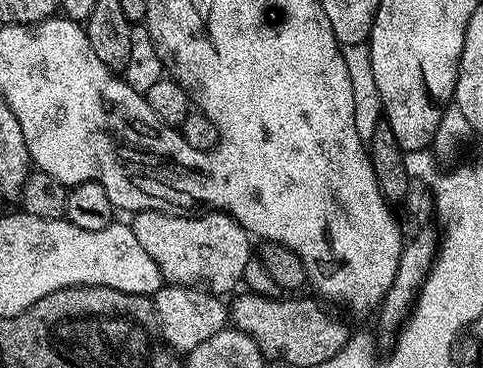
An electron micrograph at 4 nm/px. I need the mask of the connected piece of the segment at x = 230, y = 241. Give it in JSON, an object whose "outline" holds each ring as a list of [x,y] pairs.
{"outline":[[[162,211],[135,212],[134,221],[130,226],[134,237],[138,237],[138,245],[150,253],[154,265],[158,265],[161,276],[169,284],[190,287],[193,289],[207,289],[211,294],[221,297],[227,296],[227,291],[235,292],[241,286],[244,270],[248,260],[253,258],[254,247],[251,247],[250,236],[231,215],[223,213],[200,213],[204,215],[192,216],[192,213],[165,213]]]}

